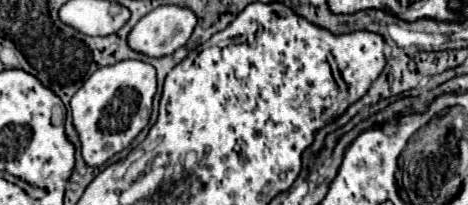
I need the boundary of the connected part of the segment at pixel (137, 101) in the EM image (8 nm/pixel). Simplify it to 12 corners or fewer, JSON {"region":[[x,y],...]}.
{"region":[[98,68],[72,96],[82,158],[96,168],[150,120],[156,70]]}

